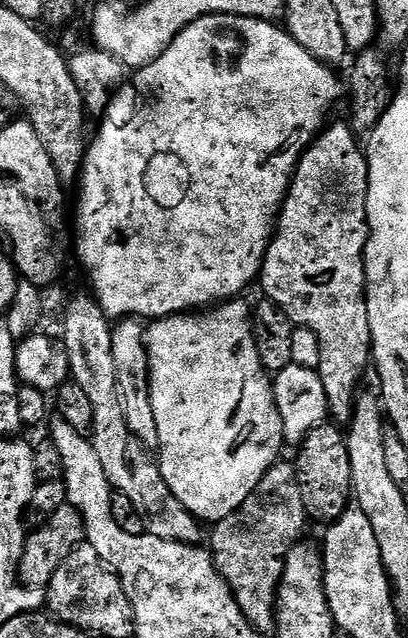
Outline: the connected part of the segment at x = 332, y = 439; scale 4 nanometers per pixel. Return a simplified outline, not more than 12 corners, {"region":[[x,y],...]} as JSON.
{"region":[[346,434],[304,437],[293,466],[308,520],[336,523],[353,499]]}

